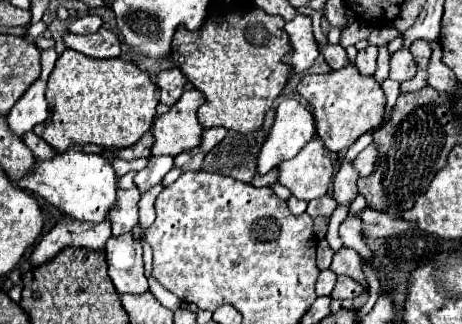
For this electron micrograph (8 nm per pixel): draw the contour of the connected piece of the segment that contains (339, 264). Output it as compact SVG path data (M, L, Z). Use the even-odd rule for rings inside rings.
M336 253L330 271L334 271L336 275L348 275L350 279L356 279L356 283L360 283L364 291L368 291L368 281L362 273L362 259L358 253Z

